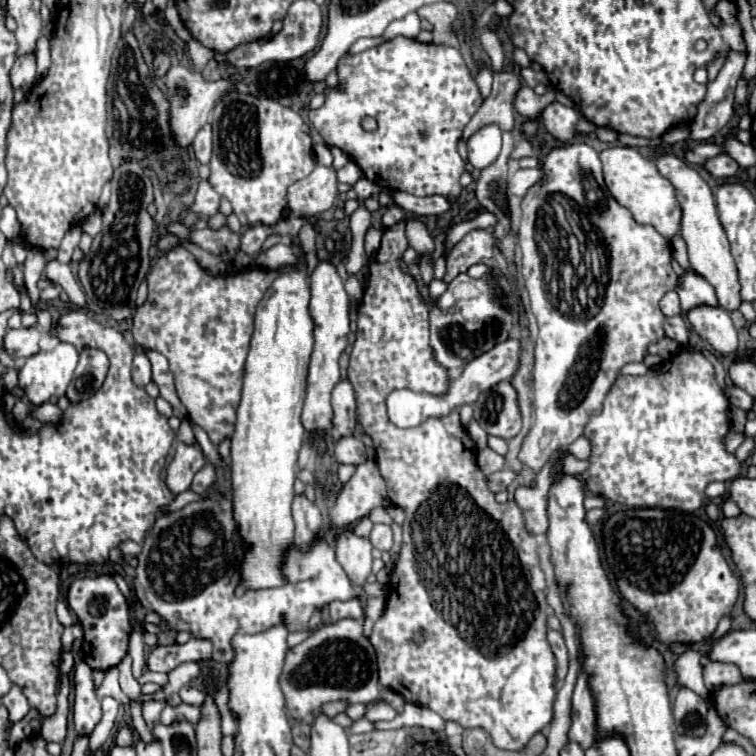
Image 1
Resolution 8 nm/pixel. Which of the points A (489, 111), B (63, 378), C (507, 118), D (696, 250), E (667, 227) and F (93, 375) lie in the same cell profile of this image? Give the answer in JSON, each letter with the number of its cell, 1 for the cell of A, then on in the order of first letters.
{"A":1,"B":2,"C":1,"D":3,"E":4,"F":5}

